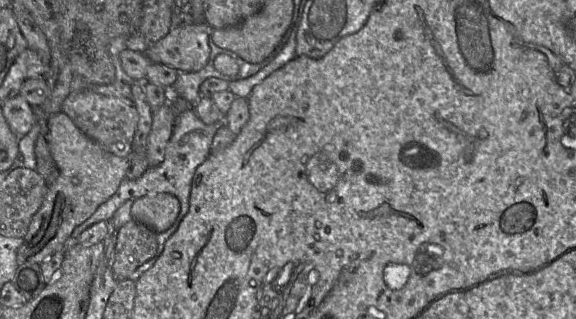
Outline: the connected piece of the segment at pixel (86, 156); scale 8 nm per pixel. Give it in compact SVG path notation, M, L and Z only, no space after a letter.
M58 112L47 117L47 142L51 155L59 169L58 178L48 186L43 202L32 217L24 242L17 252L17 262L41 264L46 258L58 251L65 251L73 242L71 234L75 227L85 222L96 209L107 201L126 177L128 161L106 151L99 143L85 135L65 113Z

